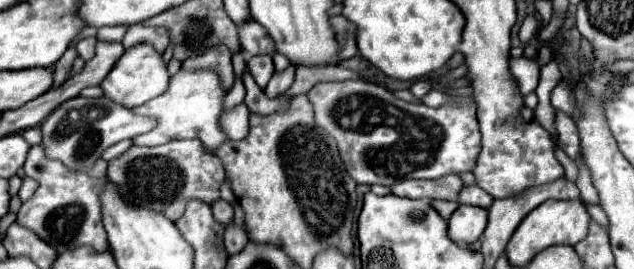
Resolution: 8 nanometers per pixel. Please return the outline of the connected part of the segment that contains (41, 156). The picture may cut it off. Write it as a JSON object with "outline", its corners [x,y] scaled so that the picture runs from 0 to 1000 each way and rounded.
{"outline":[[[52,539],[39,599],[39,651],[52,658],[62,695],[52,732],[33,762],[27,792],[27,829],[58,866],[93,941],[131,911],[140,911],[150,933],[169,933],[172,903],[159,829],[159,770],[153,725],[166,673],[166,636],[166,591],[153,591],[147,628],[128,628],[128,643],[121,643],[121,628],[103,628],[96,599],[80,599],[77,584],[71,584],[71,554],[65,554],[65,539]]]}

